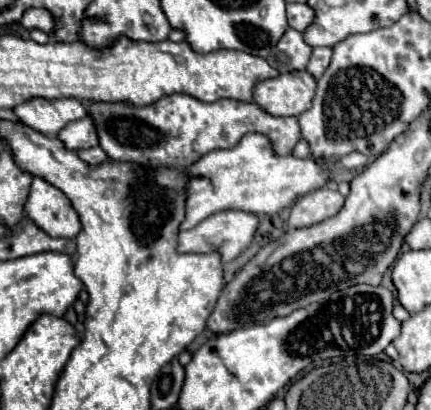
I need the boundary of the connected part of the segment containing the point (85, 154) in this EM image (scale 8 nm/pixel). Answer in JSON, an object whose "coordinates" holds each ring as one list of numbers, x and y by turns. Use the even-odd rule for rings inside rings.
{"coordinates":[[94,146,94,148,86,148,86,150,78,150,76,152,84,162,88,162,88,164,92,164,92,166,96,166,96,164,102,164,102,162,106,162,108,160,108,156,106,156,106,152,100,148,100,146]]}

